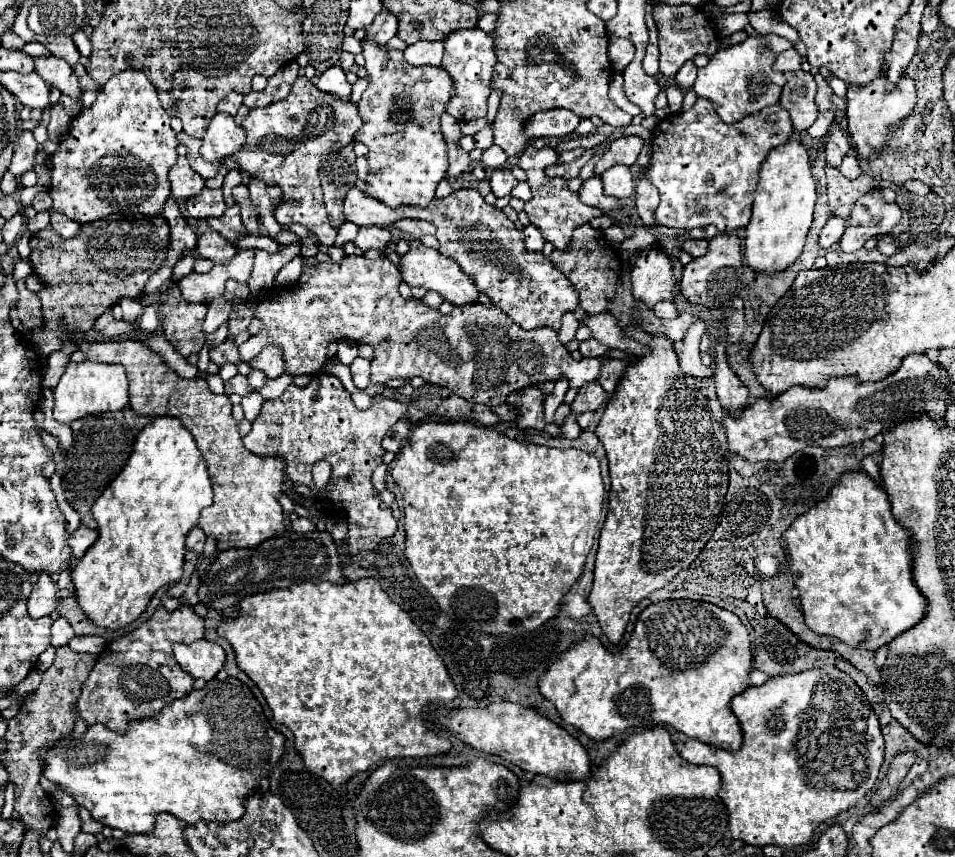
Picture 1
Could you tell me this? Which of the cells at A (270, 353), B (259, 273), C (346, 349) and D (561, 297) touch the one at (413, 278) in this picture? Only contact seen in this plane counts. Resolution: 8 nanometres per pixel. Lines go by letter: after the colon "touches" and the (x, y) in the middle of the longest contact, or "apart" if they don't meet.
A: apart
B: apart
C: apart
D: touches (460, 269)

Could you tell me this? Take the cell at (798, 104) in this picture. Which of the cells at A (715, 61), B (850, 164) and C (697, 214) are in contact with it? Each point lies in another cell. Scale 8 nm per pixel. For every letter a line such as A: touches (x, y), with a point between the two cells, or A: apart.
A: touches (783, 87)
B: apart
C: touches (789, 116)

